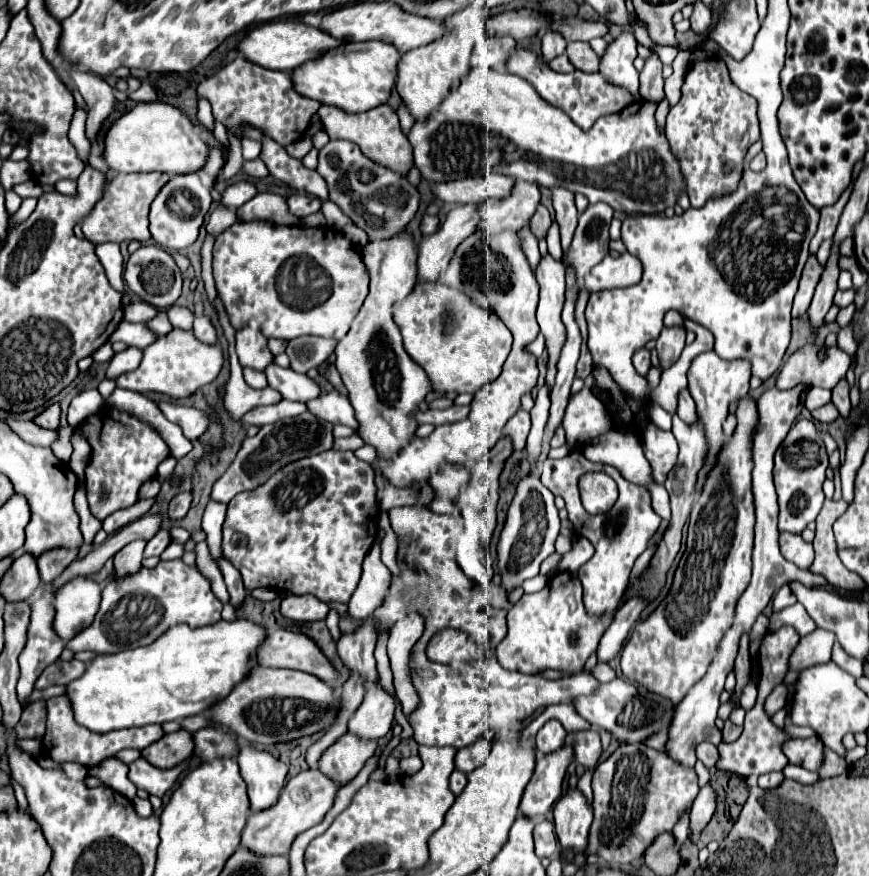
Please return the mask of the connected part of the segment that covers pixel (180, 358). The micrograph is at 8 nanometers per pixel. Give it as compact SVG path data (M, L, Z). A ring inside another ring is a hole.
M173 329L169 335L159 337L153 345L149 345L143 351L141 365L135 371L129 371L117 377L117 387L139 391L139 393L157 391L173 399L181 399L181 397L193 395L199 387L211 383L219 375L221 365L223 365L223 353L217 345L211 345L211 347L203 345L195 341L191 331Z

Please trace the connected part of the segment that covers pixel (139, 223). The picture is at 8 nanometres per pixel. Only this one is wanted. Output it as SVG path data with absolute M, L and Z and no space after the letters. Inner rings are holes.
M129 173L129 175L117 175L113 181L105 187L101 201L91 209L89 215L83 219L83 231L85 239L91 243L121 243L121 241L141 241L145 243L151 239L149 235L149 207L157 193L163 189L163 185L171 177L167 173Z

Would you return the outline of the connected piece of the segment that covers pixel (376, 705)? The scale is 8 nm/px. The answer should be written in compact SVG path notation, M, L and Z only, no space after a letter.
M377 685L375 693L367 693L355 715L349 719L349 733L361 739L379 741L393 727L393 709L393 697Z

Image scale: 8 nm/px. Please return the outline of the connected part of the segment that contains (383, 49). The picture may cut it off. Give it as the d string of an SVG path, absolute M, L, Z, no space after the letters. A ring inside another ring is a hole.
M363 41L363 43L343 43L321 57L307 61L291 71L293 89L309 99L323 105L333 105L347 113L367 111L375 105L383 105L395 85L395 73L399 65L399 51L383 41Z

